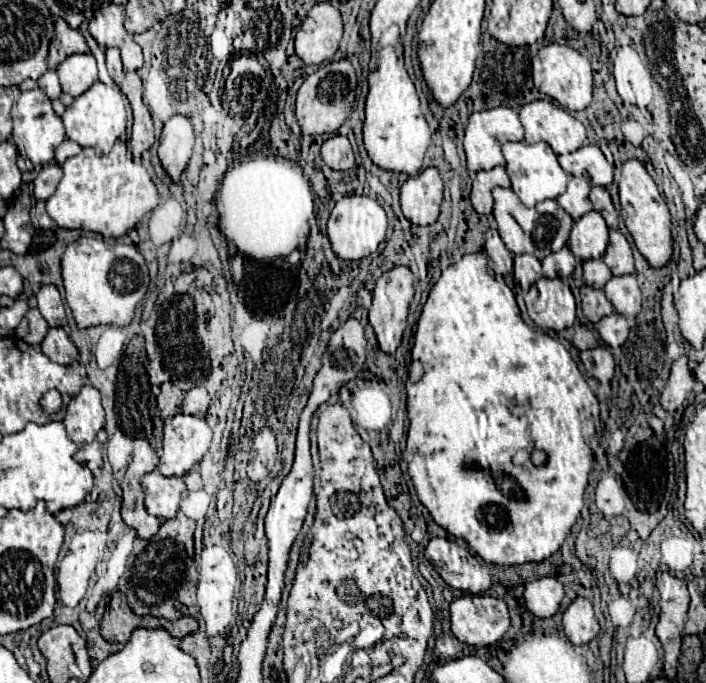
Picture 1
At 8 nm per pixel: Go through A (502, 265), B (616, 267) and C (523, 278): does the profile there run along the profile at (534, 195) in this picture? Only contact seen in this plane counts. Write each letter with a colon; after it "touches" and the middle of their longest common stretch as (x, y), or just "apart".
A: apart
B: apart
C: apart

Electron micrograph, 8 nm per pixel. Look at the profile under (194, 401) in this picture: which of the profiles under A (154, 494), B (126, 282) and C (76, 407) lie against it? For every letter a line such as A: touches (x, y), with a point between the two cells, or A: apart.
A: apart
B: apart
C: apart

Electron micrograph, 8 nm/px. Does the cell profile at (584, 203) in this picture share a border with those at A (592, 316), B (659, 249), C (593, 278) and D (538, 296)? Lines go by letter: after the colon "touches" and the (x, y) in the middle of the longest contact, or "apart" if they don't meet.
A: apart
B: apart
C: apart
D: apart

